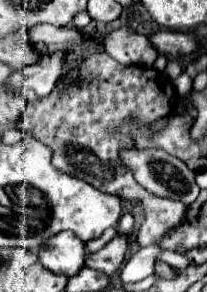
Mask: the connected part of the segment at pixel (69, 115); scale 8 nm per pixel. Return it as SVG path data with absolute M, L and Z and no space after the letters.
M96 51L84 57L76 67L68 69L60 81L60 89L54 89L46 97L38 97L34 91L24 93L26 105L16 127L26 135L34 135L40 143L52 149L52 165L58 171L78 177L98 191L116 195L120 199L140 201L146 213L146 221L140 225L136 243L140 247L158 245L170 229L184 221L186 205L182 205L182 201L156 197L142 189L134 181L130 169L126 169L118 157L118 149L124 143L134 143L132 137L110 137L108 129L126 119L140 119L150 123L170 115L176 101L176 91L170 85L172 81L160 73L160 81L166 81L166 85L160 85L158 79L150 75L150 69L122 65L104 51Z

